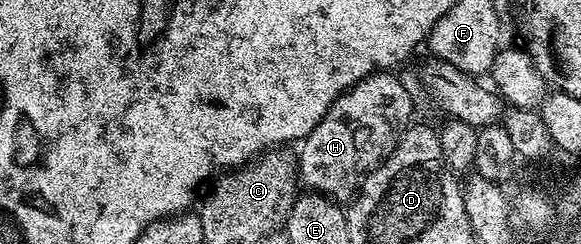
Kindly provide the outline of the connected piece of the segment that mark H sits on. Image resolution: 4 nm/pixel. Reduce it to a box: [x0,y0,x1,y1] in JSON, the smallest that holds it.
[300,71,414,202]

